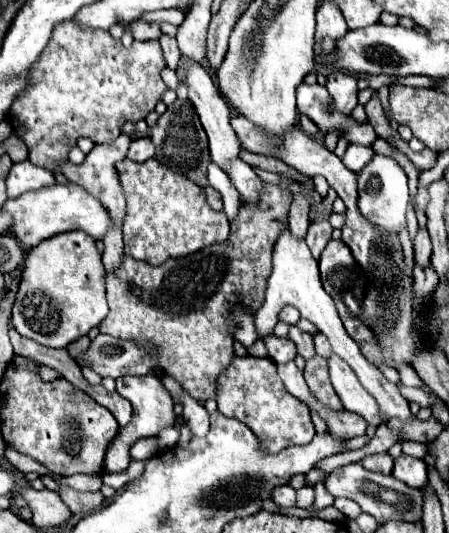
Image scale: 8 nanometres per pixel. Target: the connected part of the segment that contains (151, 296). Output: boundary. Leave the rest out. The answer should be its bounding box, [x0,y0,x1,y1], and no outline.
[98,183,292,402]

